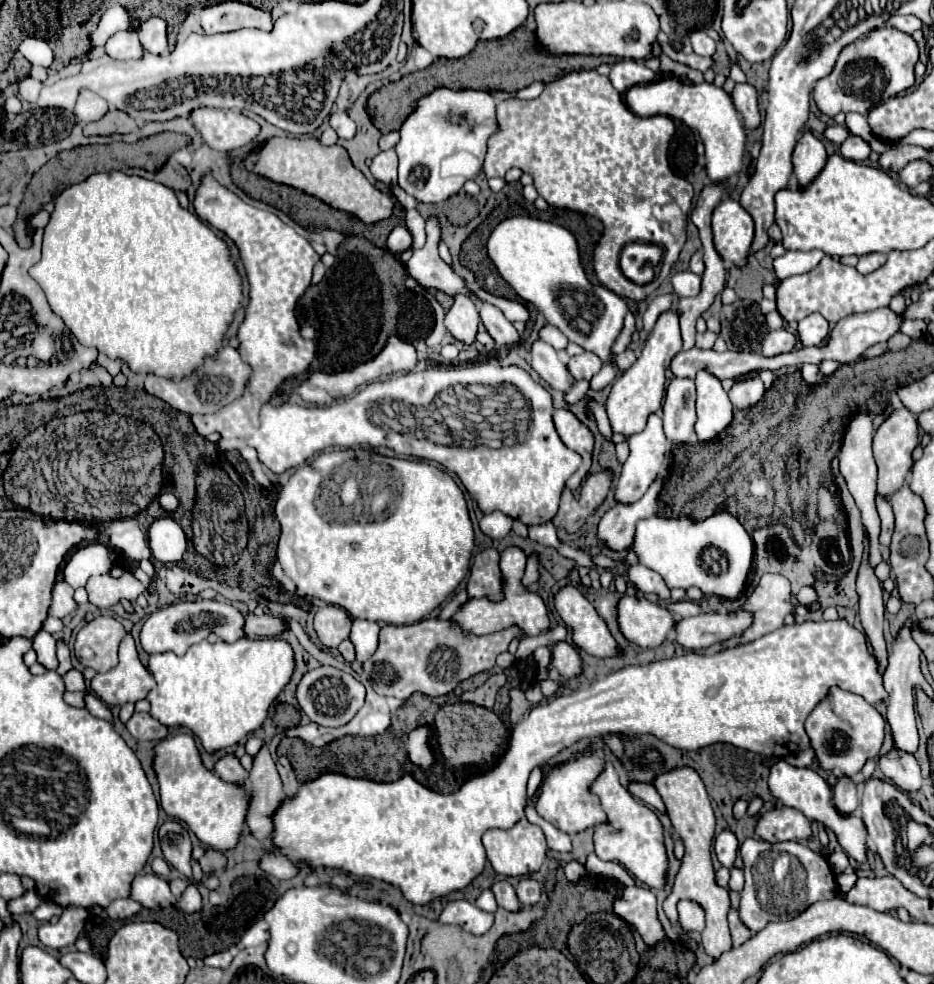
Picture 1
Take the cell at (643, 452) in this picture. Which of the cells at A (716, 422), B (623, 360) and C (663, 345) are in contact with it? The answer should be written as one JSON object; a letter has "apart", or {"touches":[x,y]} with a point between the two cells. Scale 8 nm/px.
{"A":"apart","B":"apart","C":{"touches":[645,424]}}

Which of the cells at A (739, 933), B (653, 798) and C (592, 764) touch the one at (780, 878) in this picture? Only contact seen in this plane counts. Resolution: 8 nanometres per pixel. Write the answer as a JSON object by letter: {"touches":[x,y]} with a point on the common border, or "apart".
{"A":{"touches":[743,922]},"B":"apart","C":"apart"}

